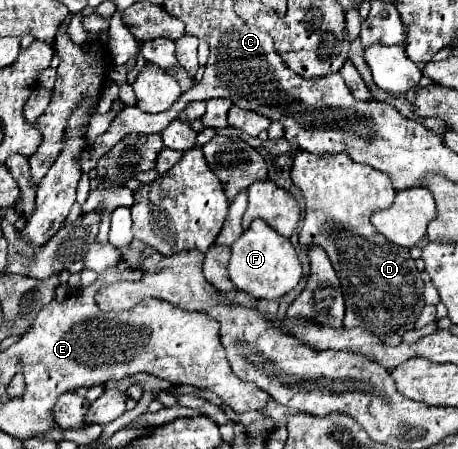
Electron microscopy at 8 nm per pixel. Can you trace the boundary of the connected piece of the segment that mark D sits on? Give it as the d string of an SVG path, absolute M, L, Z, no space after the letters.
M294 151L290 177L306 201L300 245L322 247L336 267L346 299L344 327L362 327L380 337L414 329L424 309L424 281L420 279L420 271L408 249L392 245L370 223L372 211L386 209L394 201L396 189L388 175L364 163L356 163L344 153L312 155L308 151Z

